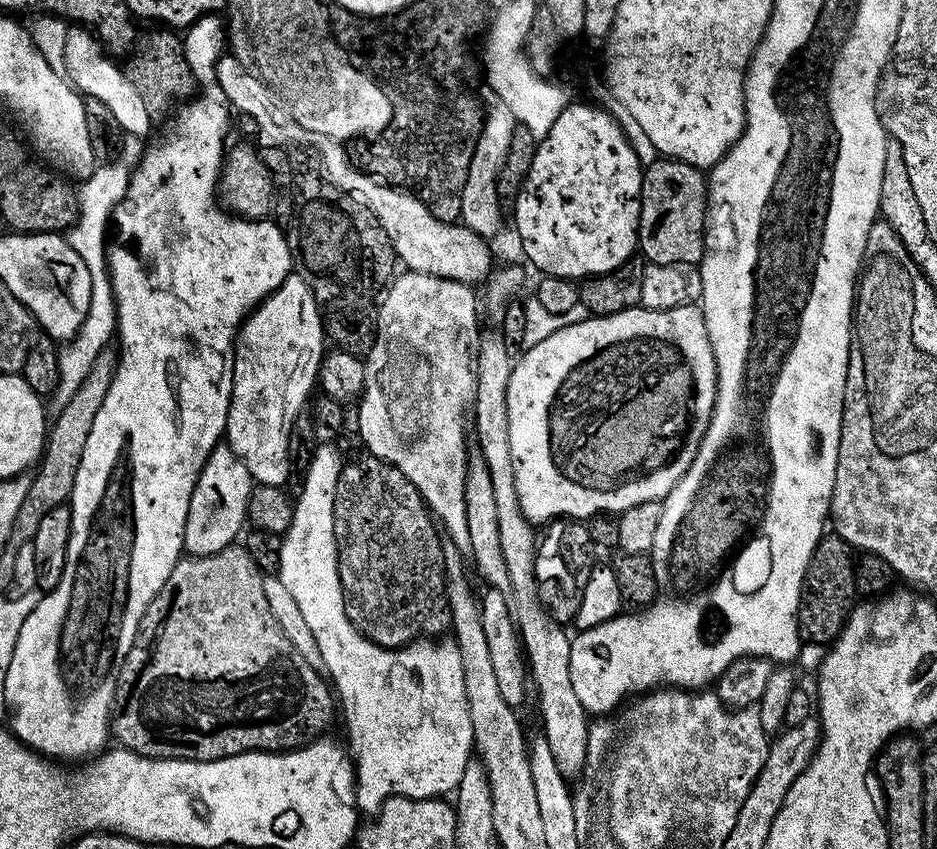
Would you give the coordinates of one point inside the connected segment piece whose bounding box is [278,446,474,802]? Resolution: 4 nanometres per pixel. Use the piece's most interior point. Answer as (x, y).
(406, 708)

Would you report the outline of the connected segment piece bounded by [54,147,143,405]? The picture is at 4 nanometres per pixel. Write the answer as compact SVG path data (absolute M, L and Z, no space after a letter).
M141 147L128 148L124 154L120 154L116 158L114 156L108 163L99 165L92 172L91 178L79 187L79 215L75 224L67 229L66 239L71 248L78 250L82 262L88 264L92 280L92 297L82 326L75 336L67 341L65 348L68 349L64 353L61 351L58 356L58 379L54 385L54 397L56 396L55 403L57 405L66 403L74 394L74 390L78 390L78 386L82 386L82 378L86 378L86 374L94 366L94 362L101 352L109 347L108 339L111 336L113 339L116 332L116 300L112 296L112 285L107 273L107 253L104 247L112 211L125 196L131 169L139 164L142 156L143 149Z

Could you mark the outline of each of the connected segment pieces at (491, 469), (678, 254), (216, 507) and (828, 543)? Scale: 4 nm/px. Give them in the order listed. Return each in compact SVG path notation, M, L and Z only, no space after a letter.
M500 330L494 332L485 331L480 338L480 346L474 357L476 370L476 398L470 405L470 422L476 426L475 447L480 457L486 462L490 482L494 486L494 504L498 506L498 536L502 546L502 558L506 558L506 572L510 574L512 590L510 600L514 611L514 621L518 629L518 635L522 641L522 651L526 657L526 668L530 678L536 682L536 694L540 698L540 718L544 722L542 738L550 746L550 752L554 754L554 762L558 762L558 770L565 778L576 778L584 771L586 762L586 746L588 745L588 730L590 727L589 713L584 711L582 702L578 702L578 694L574 691L574 682L570 682L570 646L572 645L569 633L564 633L559 623L553 620L548 612L541 607L536 598L536 546L538 532L535 527L525 519L520 510L518 494L514 486L514 466L510 454L510 405L508 403L508 383L514 361L506 352L503 344L503 334Z
M656 158L652 165L644 168L642 190L640 191L640 234L638 237L638 252L649 264L694 264L699 265L704 256L704 230L708 223L708 182L705 173L699 168L690 166L681 160L671 158Z
M227 443L217 444L190 498L190 510L186 514L184 527L184 552L188 556L209 556L233 543L245 527L248 499L252 497L253 487L254 481L248 467L235 456Z
M825 534L820 537L818 546L808 563L808 572L804 576L804 590L800 593L800 609L796 615L796 624L800 628L801 641L828 646L844 628L858 600L854 582L854 549L842 537Z

